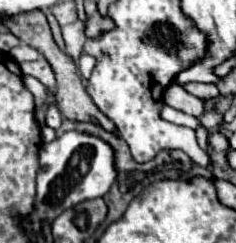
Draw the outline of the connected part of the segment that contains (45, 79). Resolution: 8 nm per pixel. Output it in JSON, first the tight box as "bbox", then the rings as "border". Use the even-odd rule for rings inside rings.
{"bbox":[20,59,56,89],"border":[[[46,59],[32,61],[32,63],[20,63],[20,69],[22,69],[24,75],[32,75],[32,77],[36,77],[36,79],[38,79],[40,83],[44,83],[48,89],[54,89],[54,87],[56,87],[52,67],[48,65]]]}

